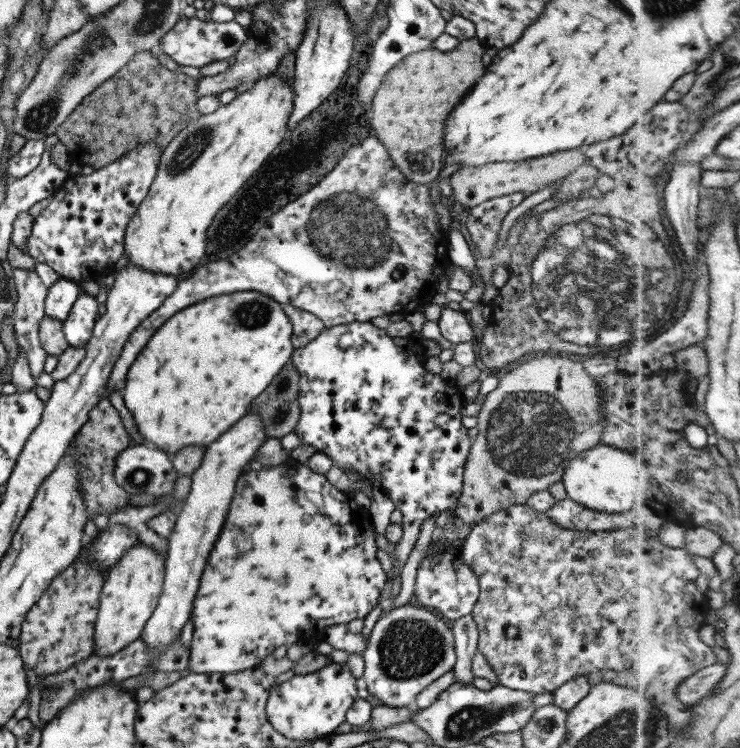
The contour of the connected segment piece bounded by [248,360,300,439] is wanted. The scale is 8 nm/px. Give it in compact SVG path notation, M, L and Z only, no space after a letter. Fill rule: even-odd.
M289 360L281 366L281 371L275 375L267 389L263 390L258 397L250 402L248 410L256 412L263 425L264 434L268 437L281 438L284 434L289 434L294 429L298 421L300 410L296 401L297 393L299 391L299 375L295 366Z

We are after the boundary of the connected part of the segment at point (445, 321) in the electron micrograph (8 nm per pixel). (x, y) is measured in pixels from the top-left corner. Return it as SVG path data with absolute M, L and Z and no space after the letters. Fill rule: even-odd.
M445 307L436 323L441 336L453 346L470 342L475 335L467 314L461 310L455 311Z

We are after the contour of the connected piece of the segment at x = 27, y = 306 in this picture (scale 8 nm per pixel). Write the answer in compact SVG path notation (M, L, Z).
M12 268L12 281L15 285L16 301L15 308L13 308L11 329L14 333L15 343L19 346L19 349L25 353L24 355L28 360L31 377L36 379L37 376L43 372L43 361L46 357L38 340L38 323L45 317L44 298L47 288L34 271L31 270Z

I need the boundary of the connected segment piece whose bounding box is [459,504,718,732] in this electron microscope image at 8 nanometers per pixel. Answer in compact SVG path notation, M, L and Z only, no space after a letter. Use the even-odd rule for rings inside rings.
M527 504L511 505L506 509L498 510L486 516L479 522L471 524L463 544L459 546L459 549L462 563L466 564L477 577L479 595L470 612L478 630L478 645L476 646L476 650L484 656L487 664L494 672L499 685L511 690L530 692L534 695L543 694L543 692L552 693L555 688L561 686L574 676L589 674L589 672L595 672L597 670L607 670L607 666L605 666L607 664L607 652L609 652L607 648L611 648L611 650L617 648L617 652L619 652L621 650L621 644L627 644L627 640L631 640L631 638L651 638L653 636L653 640L655 640L655 636L657 636L657 632L661 628L663 628L663 634L659 634L659 636L665 636L667 638L665 632L671 626L671 630L677 634L676 644L679 646L676 649L677 654L663 652L664 647L657 648L659 660L654 660L651 667L645 668L647 671L653 672L650 682L645 685L646 694L650 701L658 707L661 707L664 713L670 718L671 732L677 732L679 728L683 728L685 724L689 724L689 722L694 720L695 711L690 705L679 700L678 690L680 684L685 682L692 674L718 663L715 651L700 639L700 630L706 625L705 618L707 618L707 614L711 612L712 608L709 606L709 600L707 600L705 594L699 592L697 590L697 584L695 584L697 578L699 578L697 564L693 562L695 556L686 548L667 546L667 543L664 543L654 534L653 523L649 526L633 526L631 528L611 531L578 531L556 525L554 522L551 522L550 518L547 518L545 513L537 512ZM677 620L685 620L685 624L683 626L675 626Z

